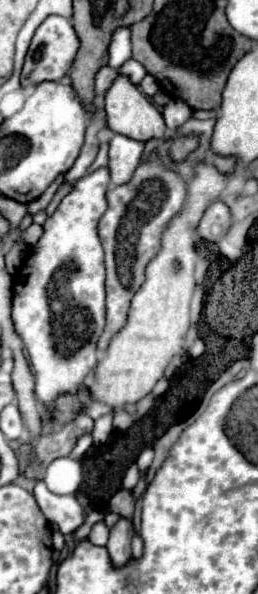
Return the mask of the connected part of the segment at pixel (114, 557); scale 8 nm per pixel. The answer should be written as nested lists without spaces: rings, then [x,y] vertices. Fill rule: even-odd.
[[[120,520],[112,530],[110,530],[110,540],[106,544],[106,550],[110,554],[112,566],[114,568],[122,568],[128,564],[128,560],[132,558],[130,552],[130,540],[132,540],[132,526],[128,520]]]

